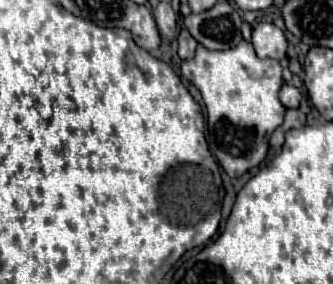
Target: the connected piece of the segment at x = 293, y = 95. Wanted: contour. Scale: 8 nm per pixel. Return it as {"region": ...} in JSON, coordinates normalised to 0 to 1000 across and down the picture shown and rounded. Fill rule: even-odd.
{"region":[[[853,296],[838,327],[841,359],[859,373],[859,384],[886,384],[898,377],[904,356],[904,327],[895,310]]]}

